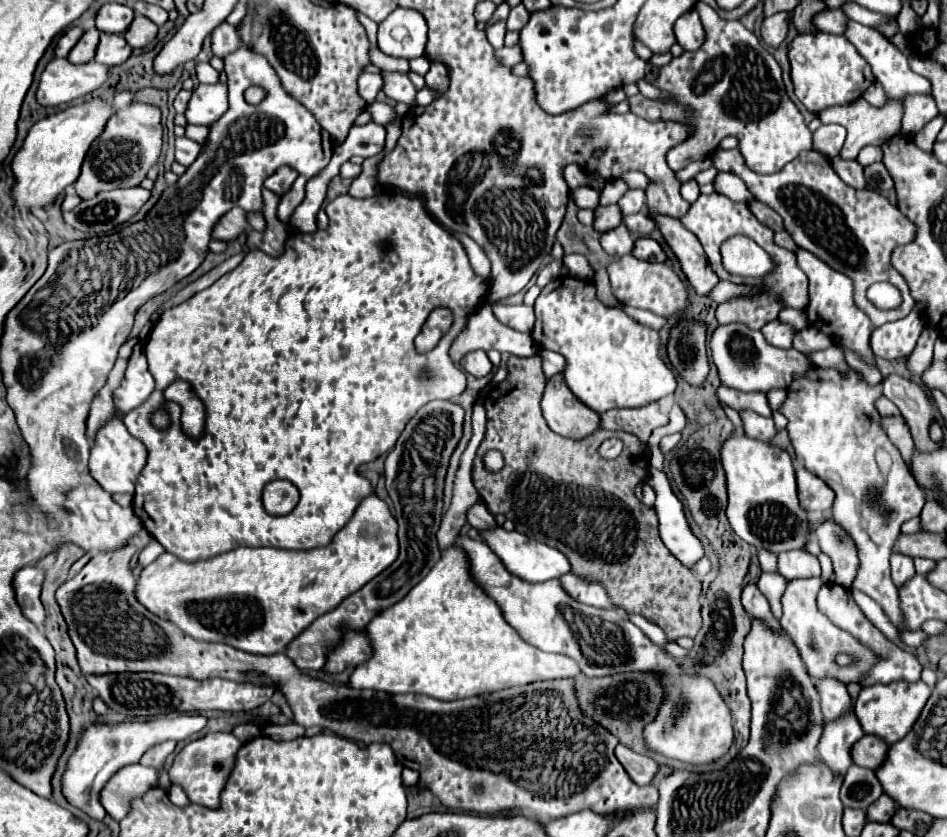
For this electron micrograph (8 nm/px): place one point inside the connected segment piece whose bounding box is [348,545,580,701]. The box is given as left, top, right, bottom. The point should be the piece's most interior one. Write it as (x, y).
(445, 639)

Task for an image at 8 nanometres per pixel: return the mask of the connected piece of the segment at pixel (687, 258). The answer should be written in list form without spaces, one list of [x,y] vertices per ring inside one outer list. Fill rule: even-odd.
[[[654,213],[652,219],[656,221],[664,241],[670,245],[670,249],[678,257],[688,283],[694,287],[694,291],[698,295],[706,295],[718,283],[718,277],[710,269],[710,265],[706,261],[706,253],[698,241],[698,237],[694,233],[690,233],[680,223],[680,219],[666,217],[660,213]]]

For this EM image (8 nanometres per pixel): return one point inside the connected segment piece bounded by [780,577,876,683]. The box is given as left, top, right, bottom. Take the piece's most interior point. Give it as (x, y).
(818, 641)

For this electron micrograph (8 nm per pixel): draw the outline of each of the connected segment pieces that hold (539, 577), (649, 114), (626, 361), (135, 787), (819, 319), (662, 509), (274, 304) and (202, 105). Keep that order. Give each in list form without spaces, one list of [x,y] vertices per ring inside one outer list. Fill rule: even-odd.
[[[496,525],[492,529],[484,529],[480,531],[482,541],[498,555],[498,559],[504,563],[504,567],[514,573],[516,577],[530,581],[530,583],[540,583],[540,581],[548,581],[548,579],[558,579],[562,573],[570,571],[570,563],[568,559],[554,547],[548,547],[536,539],[526,537],[524,533],[518,531],[506,531],[504,527]]]
[[[701,1],[696,3],[695,9],[706,31],[706,43],[694,53],[684,51],[680,57],[672,57],[668,65],[658,69],[652,83],[656,89],[666,91],[672,101],[652,101],[638,93],[628,97],[630,111],[646,121],[690,119],[690,123],[696,125],[696,133],[690,141],[670,149],[668,167],[672,171],[680,171],[692,161],[706,159],[728,135],[740,137],[740,151],[752,171],[780,171],[788,161],[796,159],[800,151],[812,149],[812,133],[796,105],[786,97],[780,65],[739,20],[721,19],[715,9]]]
[[[574,277],[554,279],[540,291],[534,303],[534,311],[536,311],[536,325],[532,331],[534,343],[542,349],[556,351],[566,359],[566,369],[562,373],[566,385],[592,411],[604,413],[606,409],[614,407],[642,407],[674,393],[676,377],[658,355],[658,333],[642,325],[640,321],[632,319],[624,311],[604,305],[596,297],[594,283]]]
[[[128,765],[120,769],[102,789],[102,805],[106,813],[114,819],[124,819],[130,813],[130,803],[134,797],[146,795],[150,789],[158,787],[160,771],[144,765]]]
[[[798,247],[796,251],[798,257],[798,265],[804,269],[804,273],[810,279],[808,285],[808,307],[806,307],[806,317],[808,323],[814,325],[816,329],[820,329],[822,333],[826,333],[828,337],[832,337],[836,343],[840,343],[844,349],[854,351],[864,363],[868,365],[876,365],[876,357],[870,349],[870,319],[866,317],[866,313],[862,313],[852,299],[852,281],[834,271],[832,267],[828,267],[822,259],[818,259],[814,253]]]
[[[656,467],[648,469],[644,483],[650,485],[656,493],[654,511],[658,515],[658,531],[662,543],[682,565],[692,567],[700,557],[704,557],[704,549],[688,527],[682,503],[672,493],[666,475]]]
[[[380,193],[378,197],[370,197],[370,199],[354,199],[350,195],[340,195],[328,203],[328,217],[330,217],[330,227],[326,231],[316,231],[316,233],[290,231],[294,235],[288,235],[286,251],[282,257],[270,257],[258,249],[248,251],[246,257],[242,259],[242,263],[234,271],[220,277],[208,289],[196,293],[192,299],[164,311],[158,319],[158,323],[154,325],[150,339],[144,347],[146,357],[148,357],[148,369],[150,369],[156,385],[154,385],[152,395],[124,417],[124,425],[128,427],[130,435],[138,437],[148,449],[148,463],[136,481],[136,493],[134,493],[132,505],[134,505],[134,513],[140,517],[142,525],[152,533],[152,537],[156,541],[160,541],[166,551],[174,553],[176,557],[180,557],[184,561],[210,559],[210,557],[216,557],[220,553],[234,549],[236,545],[282,547],[282,549],[312,549],[312,547],[328,545],[332,541],[332,537],[350,521],[350,517],[352,517],[354,509],[358,507],[358,503],[362,501],[362,497],[372,493],[372,485],[362,475],[358,475],[356,469],[366,461],[374,461],[380,455],[388,453],[396,445],[402,429],[408,425],[408,421],[418,413],[418,409],[422,405],[426,405],[428,401],[434,401],[434,399],[458,397],[468,387],[464,371],[456,363],[452,363],[448,349],[450,349],[452,339],[460,333],[462,325],[466,323],[466,317],[470,313],[474,313],[474,309],[478,309],[478,305],[486,299],[488,281],[480,279],[472,271],[472,265],[470,265],[464,245],[452,233],[448,233],[446,229],[442,229],[440,225],[436,225],[430,219],[430,215],[426,213],[422,195],[412,197],[412,199],[408,199],[404,195],[392,197],[386,193]],[[384,241],[392,241],[390,253],[382,253],[380,245]],[[436,307],[446,307],[446,309],[454,311],[454,325],[448,329],[448,333],[442,335],[442,339],[438,341],[438,345],[432,351],[420,355],[414,349],[414,337],[422,331],[422,325],[426,323],[428,315]],[[424,367],[432,373],[432,379],[428,379],[428,381],[418,379],[420,371]],[[172,379],[186,379],[192,385],[194,393],[204,403],[206,425],[204,425],[204,433],[198,439],[192,439],[182,431],[178,403],[168,403],[168,413],[170,413],[172,425],[166,431],[158,431],[150,425],[150,415],[162,403],[162,391],[172,383]],[[274,479],[288,479],[300,491],[300,501],[294,507],[294,511],[288,515],[270,515],[262,507],[262,489],[266,483],[270,483]]]
[[[218,81],[216,85],[198,85],[192,91],[186,119],[192,125],[210,127],[228,111],[228,85]]]

